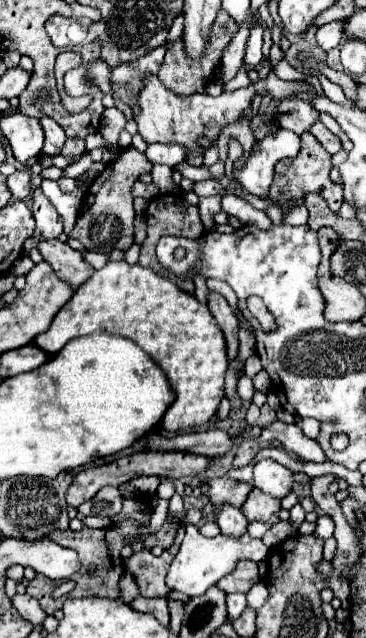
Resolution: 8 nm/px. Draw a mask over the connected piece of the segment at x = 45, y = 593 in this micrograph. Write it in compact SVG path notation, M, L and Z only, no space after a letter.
M36 574L36 578L28 584L26 592L40 602L40 606L42 606L42 610L44 610L46 614L54 614L56 608L62 608L64 600L68 598L68 596L62 596L62 598L58 598L58 600L52 598L52 592L54 592L58 586L60 586L58 580L50 580L50 578L42 576L42 574Z

